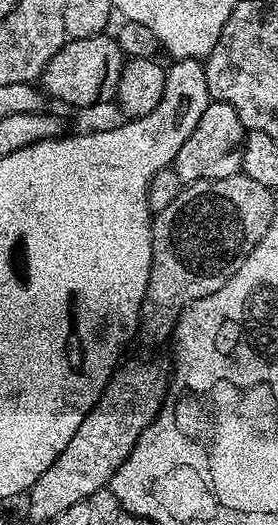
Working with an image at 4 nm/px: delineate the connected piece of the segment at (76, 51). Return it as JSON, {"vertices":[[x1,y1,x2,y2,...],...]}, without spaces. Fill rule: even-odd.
{"vertices":[[112,35,72,38,47,63,39,84,50,99,73,106,89,106,99,99,110,101,116,95,124,63,124,54]]}

